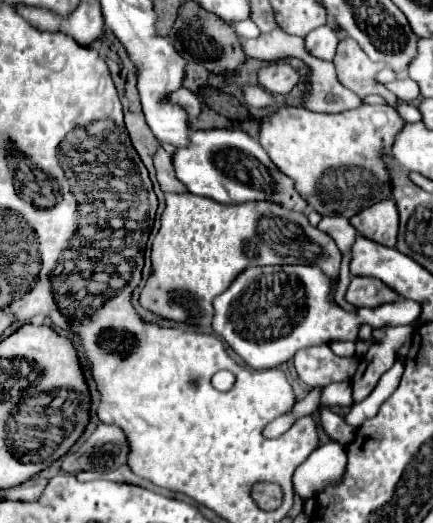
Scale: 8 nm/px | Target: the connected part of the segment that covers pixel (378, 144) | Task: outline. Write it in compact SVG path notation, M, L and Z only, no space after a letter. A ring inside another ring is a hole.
M362 104L338 114L318 114L304 108L284 106L260 120L258 142L276 168L294 180L296 192L310 208L322 216L338 214L352 218L362 208L390 196L390 176L378 152L390 150L390 142L394 142L394 134L398 134L402 126L404 122L388 104ZM332 168L336 168L336 184L332 190L322 192L322 176Z

